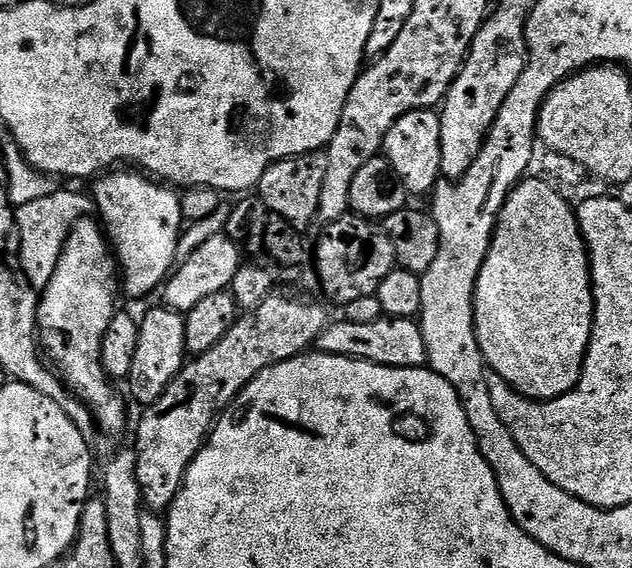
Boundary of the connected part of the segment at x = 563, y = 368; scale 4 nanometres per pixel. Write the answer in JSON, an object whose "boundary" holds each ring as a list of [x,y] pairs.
{"boundary":[[[522,179],[509,193],[505,205],[497,215],[497,225],[493,231],[493,240],[489,244],[489,253],[477,279],[477,291],[473,293],[473,326],[477,330],[481,359],[522,396],[528,396],[530,400],[553,400],[556,396],[562,396],[576,388],[581,381],[581,370],[585,366],[585,351],[589,349],[589,339],[593,333],[593,277],[589,271],[589,250],[585,246],[574,205],[562,198],[550,184],[545,184],[540,179]]]}

